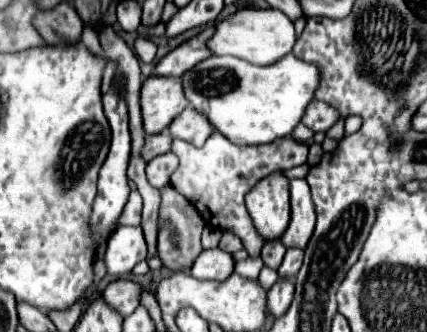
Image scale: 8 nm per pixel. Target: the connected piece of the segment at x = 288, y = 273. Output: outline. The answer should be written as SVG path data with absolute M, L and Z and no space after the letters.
M290 248L286 250L286 256L284 256L284 262L282 266L278 268L280 272L280 278L288 278L288 280L294 280L300 266L302 266L302 258L304 258L304 252L302 250L296 250L296 248Z

